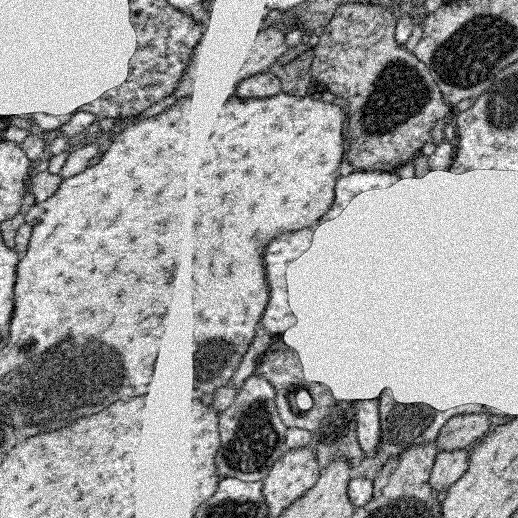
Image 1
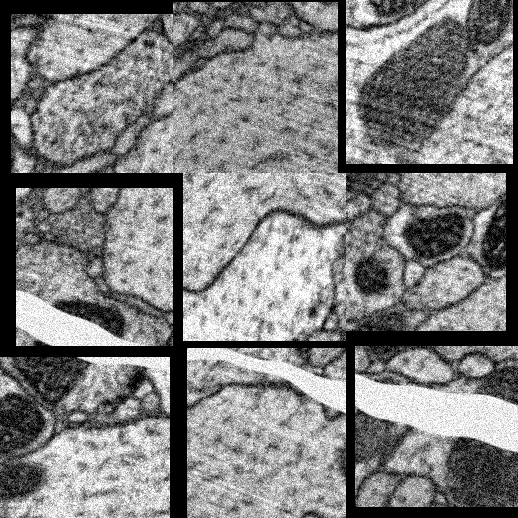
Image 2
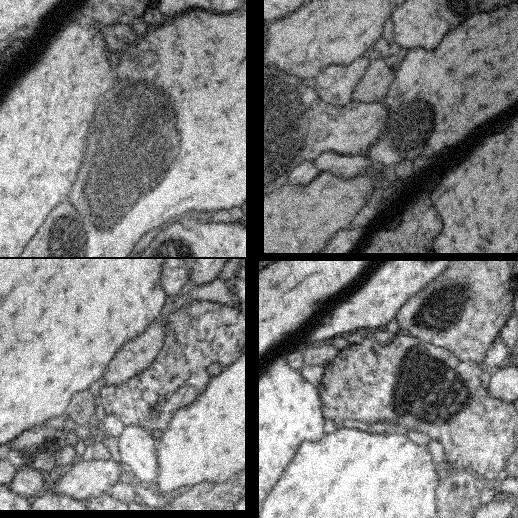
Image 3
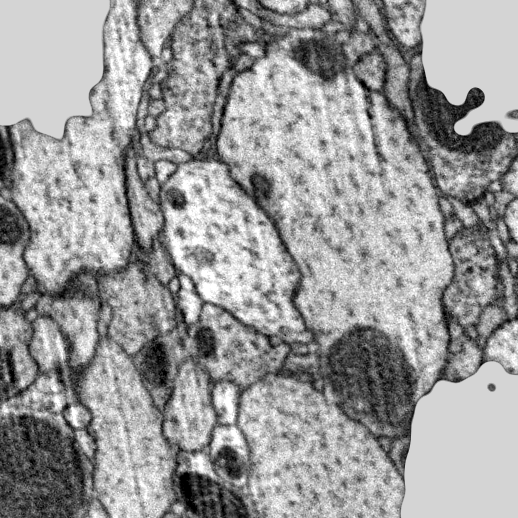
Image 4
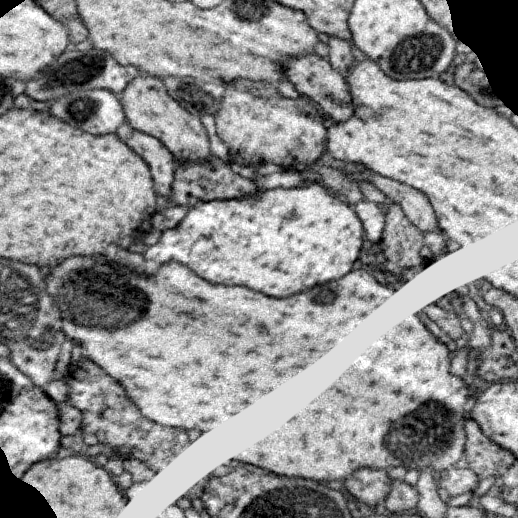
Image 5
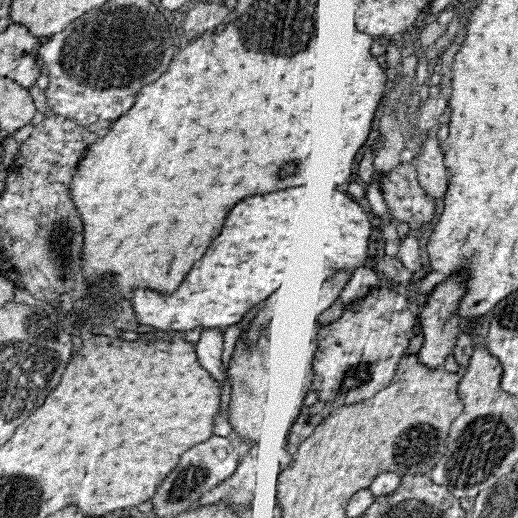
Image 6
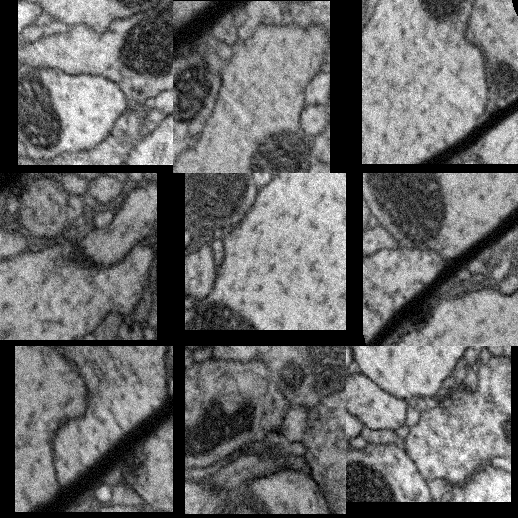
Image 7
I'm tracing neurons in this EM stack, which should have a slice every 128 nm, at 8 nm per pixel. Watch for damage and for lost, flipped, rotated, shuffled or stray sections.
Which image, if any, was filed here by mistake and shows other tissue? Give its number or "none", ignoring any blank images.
none

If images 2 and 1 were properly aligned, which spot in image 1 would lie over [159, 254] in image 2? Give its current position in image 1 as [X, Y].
[293, 144]

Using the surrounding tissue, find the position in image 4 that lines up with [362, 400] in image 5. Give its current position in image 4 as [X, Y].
[317, 111]

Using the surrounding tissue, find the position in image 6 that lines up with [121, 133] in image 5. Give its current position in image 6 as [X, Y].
[213, 425]

